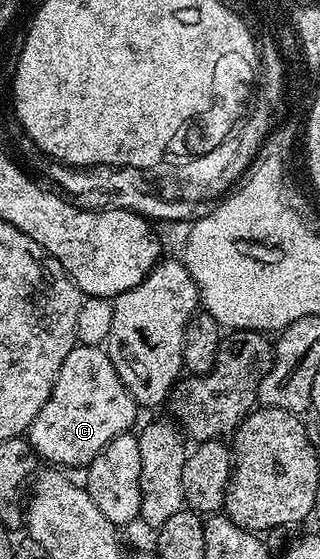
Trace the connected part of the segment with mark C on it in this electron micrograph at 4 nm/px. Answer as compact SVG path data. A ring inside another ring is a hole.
M77 344L62 362L42 412L26 431L26 441L37 459L56 468L87 467L119 434L129 433L136 422L138 407L130 392L118 380L114 364L104 346Z

